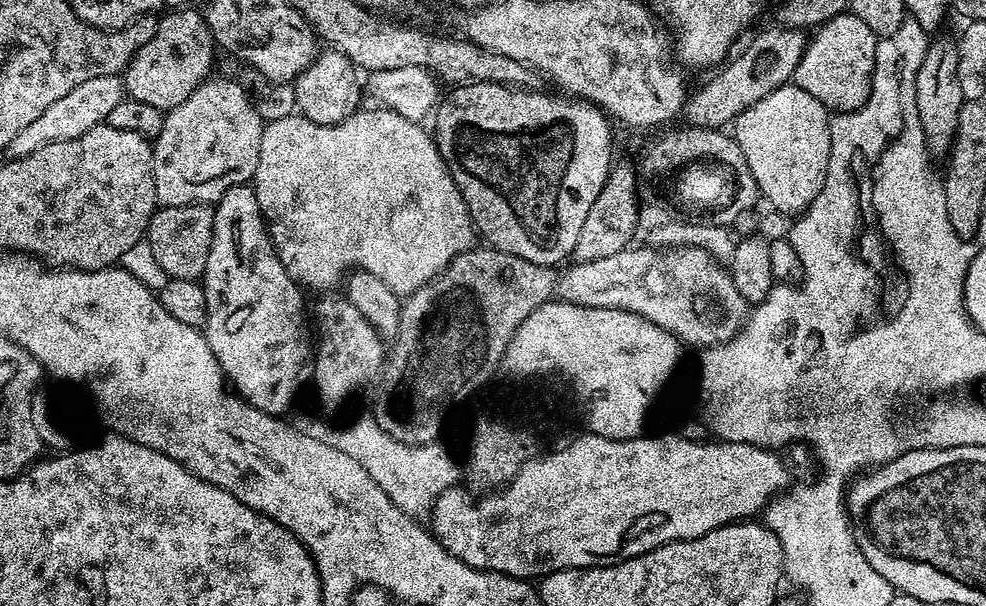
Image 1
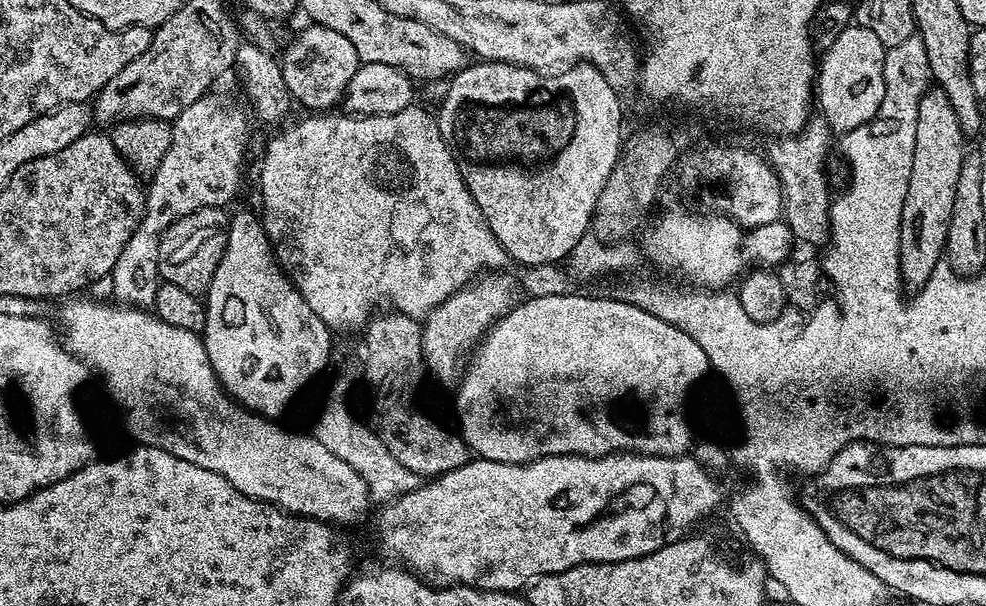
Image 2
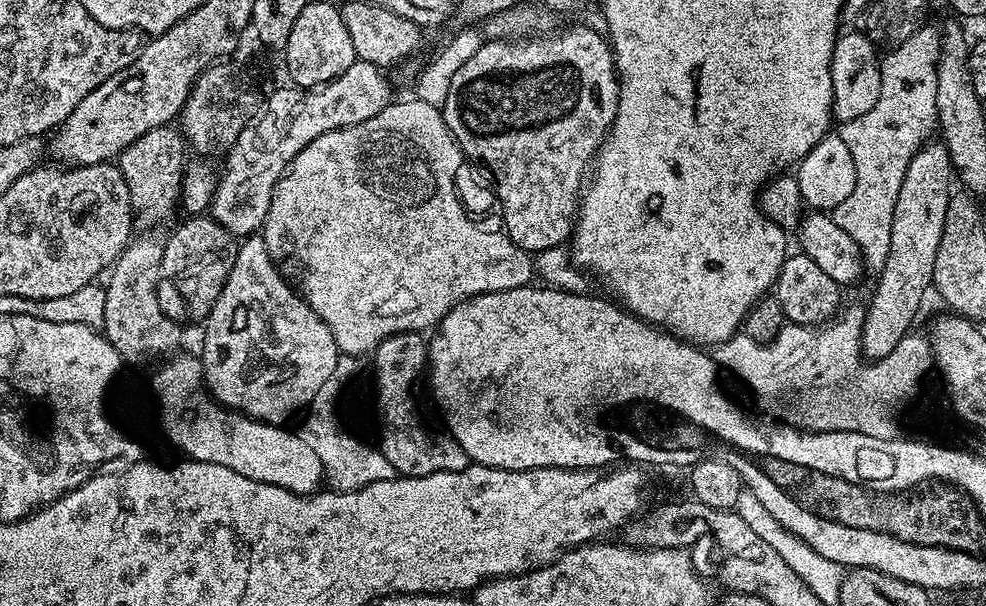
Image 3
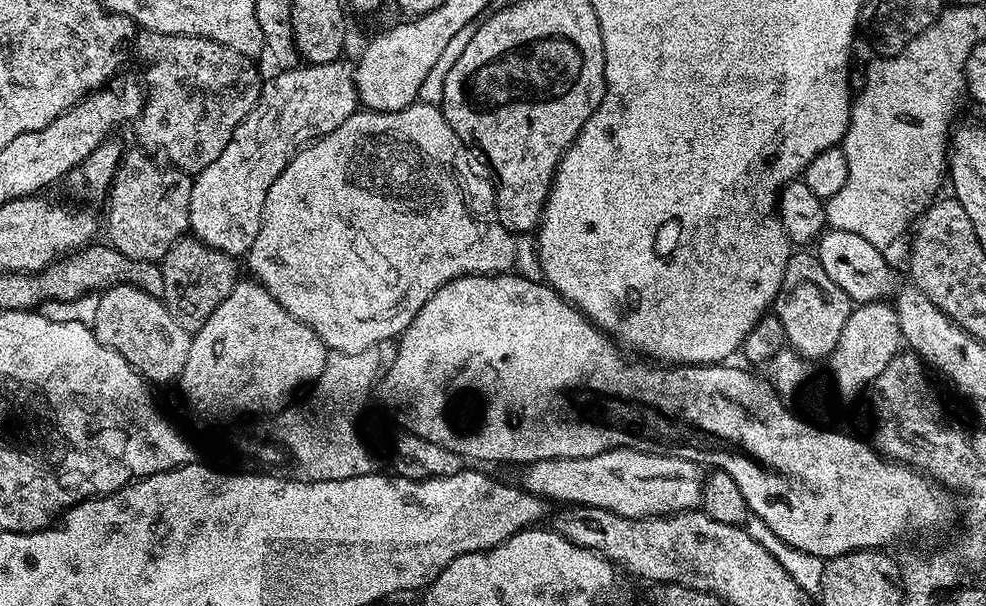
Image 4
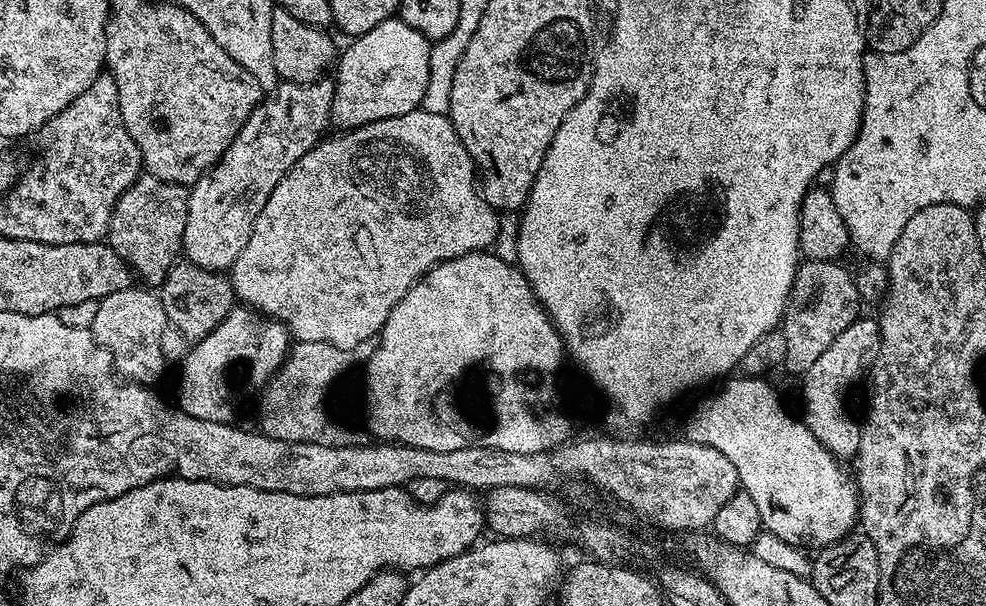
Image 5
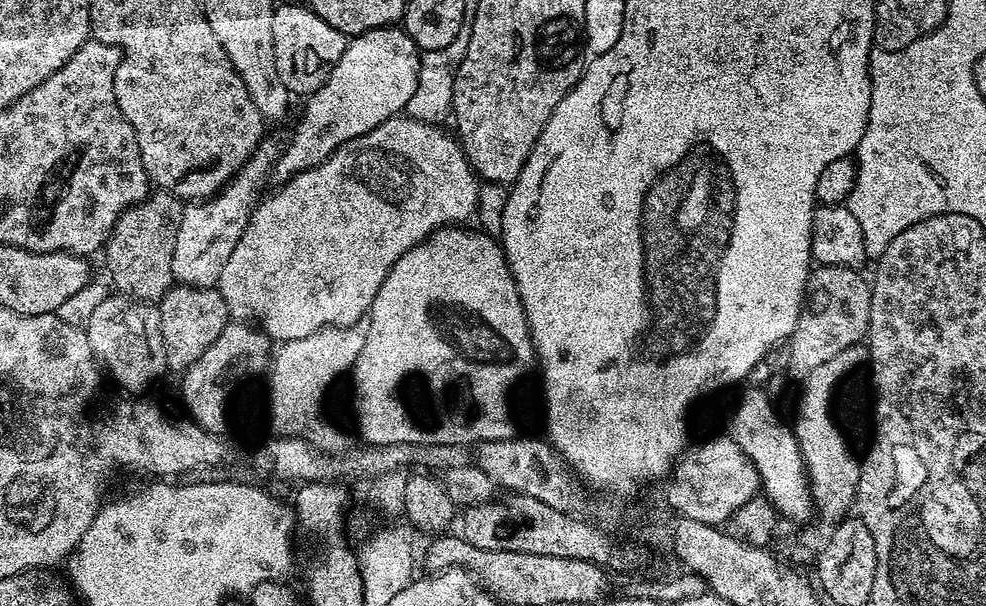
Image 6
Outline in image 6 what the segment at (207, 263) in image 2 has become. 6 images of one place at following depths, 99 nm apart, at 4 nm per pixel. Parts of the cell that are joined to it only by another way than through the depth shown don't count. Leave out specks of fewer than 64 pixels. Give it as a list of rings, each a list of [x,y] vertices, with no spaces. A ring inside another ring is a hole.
[[[173,283],[163,298],[158,301],[162,318],[162,342],[164,343],[164,359],[167,367],[186,370],[214,342],[218,342],[218,334],[229,327],[228,307],[222,298],[219,287],[195,288],[189,284]]]

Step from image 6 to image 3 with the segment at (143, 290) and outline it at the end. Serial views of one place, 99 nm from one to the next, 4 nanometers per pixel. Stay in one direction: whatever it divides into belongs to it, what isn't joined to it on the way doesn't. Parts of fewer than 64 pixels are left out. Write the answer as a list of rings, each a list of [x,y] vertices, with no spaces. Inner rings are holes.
[[[165,126],[146,130],[142,138],[130,142],[119,154],[118,167],[126,186],[130,190],[132,219],[141,229],[152,230],[159,220],[164,220],[180,204],[180,187],[184,181],[186,167],[186,141],[175,127]]]

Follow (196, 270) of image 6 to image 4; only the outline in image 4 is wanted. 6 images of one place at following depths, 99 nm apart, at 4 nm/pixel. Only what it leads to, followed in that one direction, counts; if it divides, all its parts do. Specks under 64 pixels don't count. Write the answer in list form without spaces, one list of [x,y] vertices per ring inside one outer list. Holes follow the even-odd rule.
[[[341,58],[329,64],[308,64],[307,66],[280,70],[277,71],[277,76],[272,76],[269,80],[267,77],[261,83],[260,97],[254,106],[254,110],[240,123],[238,130],[234,130],[226,150],[222,150],[222,154],[218,154],[218,158],[214,158],[214,162],[210,162],[210,166],[206,166],[201,172],[195,173],[192,189],[190,190],[190,222],[188,223],[191,235],[195,239],[201,240],[206,246],[210,246],[214,250],[222,250],[226,254],[237,258],[243,257],[250,250],[250,246],[254,246],[254,238],[258,238],[258,230],[262,226],[262,210],[266,206],[266,194],[270,194],[270,186],[274,186],[278,174],[282,174],[282,170],[286,170],[286,166],[293,160],[297,152],[308,147],[313,140],[318,140],[320,137],[338,130],[338,126],[342,126],[342,122],[346,122],[346,118],[350,118],[358,111],[356,73],[353,65],[351,63],[347,64],[346,61],[347,59]]]

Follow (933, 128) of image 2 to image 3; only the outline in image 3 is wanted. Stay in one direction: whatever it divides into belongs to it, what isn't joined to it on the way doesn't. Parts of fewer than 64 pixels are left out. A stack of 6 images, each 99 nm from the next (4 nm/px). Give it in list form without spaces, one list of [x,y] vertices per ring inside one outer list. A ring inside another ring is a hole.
[[[933,142],[925,143],[924,147],[919,148],[914,154],[914,158],[910,158],[910,166],[906,166],[906,178],[902,178],[902,190],[898,190],[898,202],[894,202],[894,214],[890,222],[890,254],[886,254],[884,263],[879,265],[878,272],[880,272],[880,277],[876,280],[876,293],[873,294],[872,301],[868,304],[868,313],[864,316],[864,325],[859,325],[858,328],[860,334],[860,351],[870,360],[881,360],[886,354],[890,354],[890,350],[894,350],[894,346],[898,346],[898,342],[902,342],[902,338],[913,331],[912,323],[915,322],[916,315],[920,312],[920,303],[924,300],[924,291],[929,291],[929,289],[932,288],[934,258],[937,257],[938,242],[942,240],[942,230],[946,224],[946,210],[948,209],[948,197],[950,195],[948,179],[951,181],[954,176],[952,171],[952,159],[946,150],[946,146],[943,142],[932,143]]]

